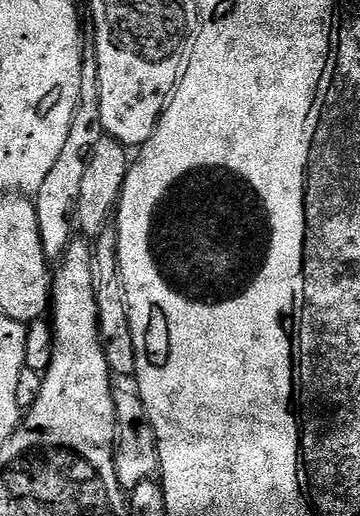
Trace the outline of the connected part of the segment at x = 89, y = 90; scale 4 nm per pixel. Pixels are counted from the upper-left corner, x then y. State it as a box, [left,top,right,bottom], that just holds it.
[34,50,105,261]

